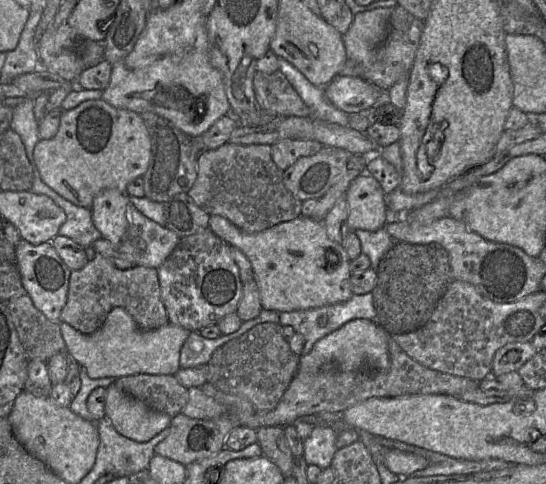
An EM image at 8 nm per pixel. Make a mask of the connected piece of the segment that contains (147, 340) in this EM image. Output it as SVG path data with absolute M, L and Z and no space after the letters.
M114 307L106 317L100 328L91 334L83 334L68 323L60 322L60 332L65 341L68 355L80 366L85 367L91 379L119 377L134 374L175 375L179 370L180 350L190 335L190 331L167 323L157 329L143 330L134 321L133 317L122 307Z

